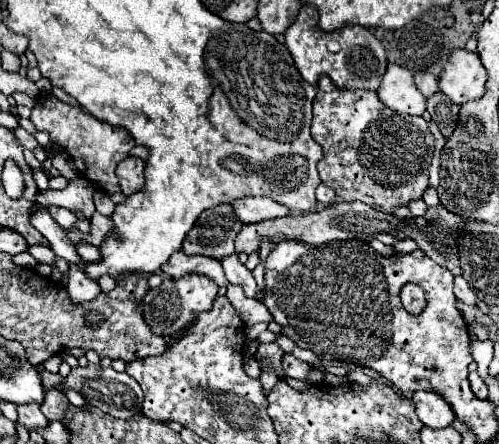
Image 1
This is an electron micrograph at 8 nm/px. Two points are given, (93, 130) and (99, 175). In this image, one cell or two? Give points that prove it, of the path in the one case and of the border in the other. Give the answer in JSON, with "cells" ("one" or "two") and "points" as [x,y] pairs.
{"cells":"one","points":[[100,153]]}

